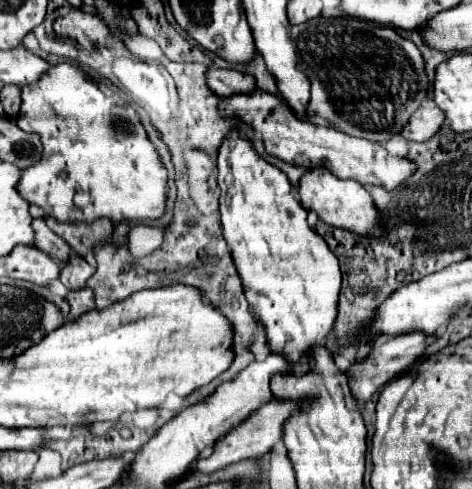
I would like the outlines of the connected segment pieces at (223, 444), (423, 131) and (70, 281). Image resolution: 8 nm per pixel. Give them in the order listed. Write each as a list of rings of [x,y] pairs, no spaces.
[[[269,401],[265,403],[261,409],[253,411],[241,425],[233,427],[227,435],[219,437],[219,441],[215,441],[213,445],[213,453],[207,459],[199,459],[195,471],[199,473],[213,473],[217,469],[223,469],[231,463],[237,463],[241,459],[247,457],[261,457],[265,455],[281,437],[283,437],[283,423],[289,419],[289,415],[295,411],[297,407],[293,403],[277,403],[277,401]]]
[[[419,107],[403,127],[401,135],[411,141],[427,141],[443,127],[443,123],[445,113],[439,107]]]
[[[71,255],[67,267],[61,269],[61,283],[69,291],[81,291],[87,287],[87,281],[93,277],[95,267],[91,267],[83,257]]]

